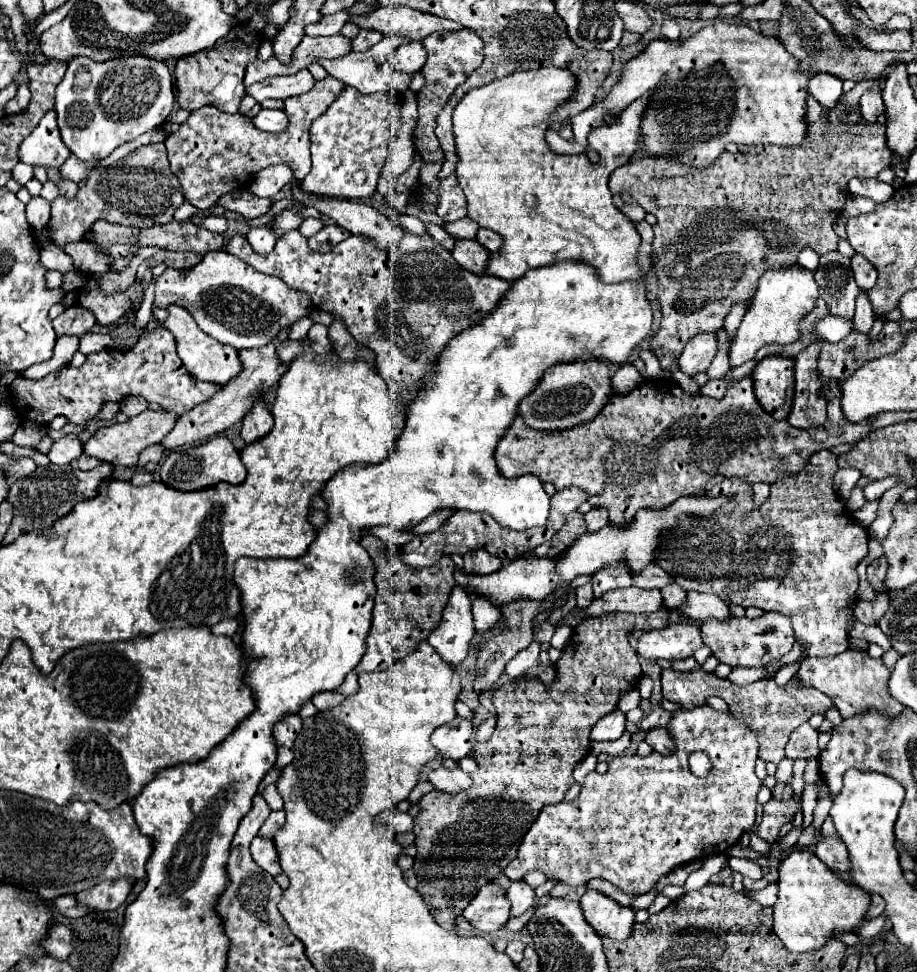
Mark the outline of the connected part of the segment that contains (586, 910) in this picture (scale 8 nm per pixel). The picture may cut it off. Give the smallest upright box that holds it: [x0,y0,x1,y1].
[580,891,636,941]

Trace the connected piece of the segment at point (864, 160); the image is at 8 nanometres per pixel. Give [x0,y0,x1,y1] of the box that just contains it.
[610,97,892,359]

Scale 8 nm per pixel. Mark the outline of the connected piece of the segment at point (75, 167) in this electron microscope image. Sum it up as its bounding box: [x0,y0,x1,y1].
[62,157,98,183]

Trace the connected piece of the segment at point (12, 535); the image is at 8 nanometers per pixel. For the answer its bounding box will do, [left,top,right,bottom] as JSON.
[4,463,112,543]

